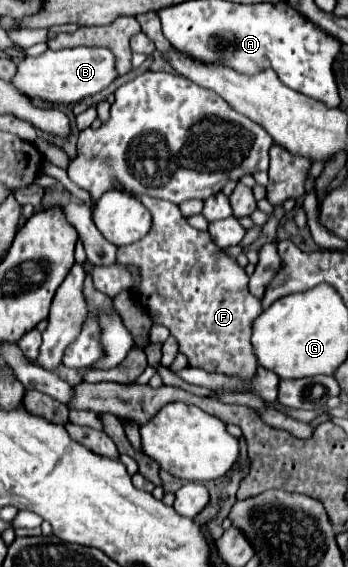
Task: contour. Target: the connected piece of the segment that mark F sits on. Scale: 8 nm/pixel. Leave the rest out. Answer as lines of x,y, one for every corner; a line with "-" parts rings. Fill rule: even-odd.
138,197
148,211
152,213
152,229
148,235
132,245
118,247
118,261
112,267
96,267
92,273
94,287
108,297
114,297
120,289
132,289
134,279
126,271
126,265
138,265
142,269
142,283
140,283
140,303
152,315
154,323
162,323
170,329
176,337
180,351
188,357
190,367
200,367
206,371
218,373
234,373
240,377
252,377
256,371
256,355
252,351
250,335
252,335
252,321
262,313
260,299
248,293
248,275
236,263
236,259
226,257
214,245
206,231
198,231
190,227
180,213
178,205
162,199
152,197

